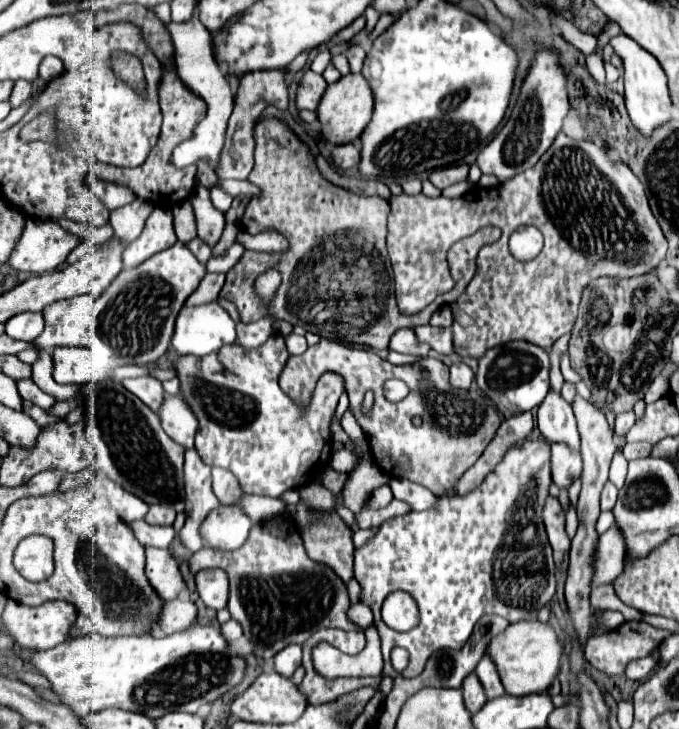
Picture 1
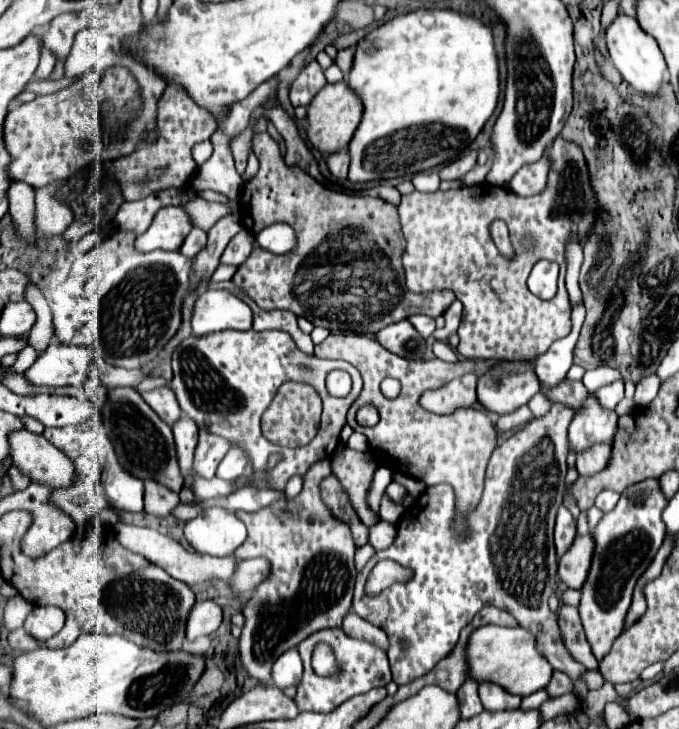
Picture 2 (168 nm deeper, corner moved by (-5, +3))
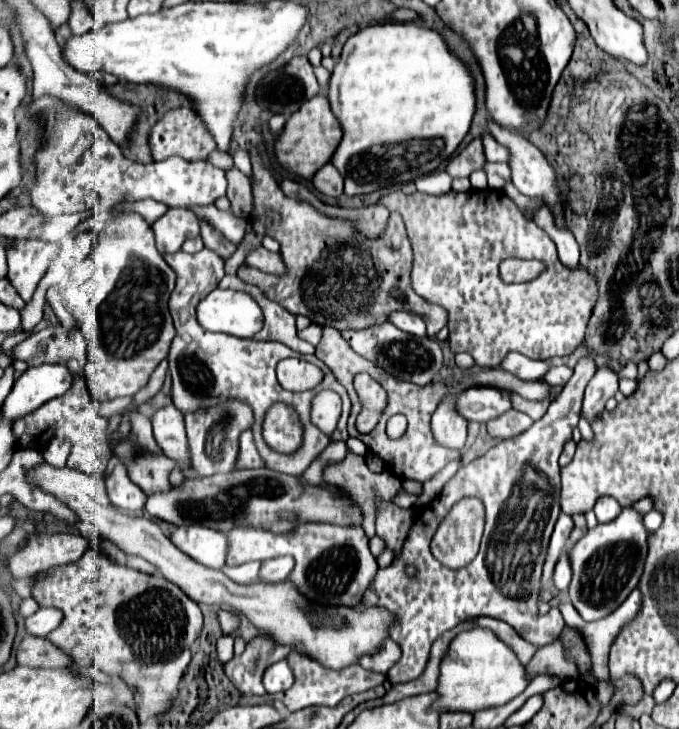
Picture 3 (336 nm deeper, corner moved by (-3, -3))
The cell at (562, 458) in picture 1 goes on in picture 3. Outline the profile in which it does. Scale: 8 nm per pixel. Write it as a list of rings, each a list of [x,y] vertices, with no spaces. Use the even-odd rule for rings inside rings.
[[[602,367],[596,371],[596,375],[590,379],[584,395],[582,405],[582,417],[592,425],[596,423],[606,407],[606,401],[612,399],[618,391],[618,377],[614,371]]]

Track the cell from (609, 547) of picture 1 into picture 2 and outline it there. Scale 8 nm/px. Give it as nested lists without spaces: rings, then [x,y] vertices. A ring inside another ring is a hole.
[[[592,535],[576,537],[574,545],[560,557],[558,561],[558,575],[570,589],[580,589],[586,581],[590,561],[594,551]]]

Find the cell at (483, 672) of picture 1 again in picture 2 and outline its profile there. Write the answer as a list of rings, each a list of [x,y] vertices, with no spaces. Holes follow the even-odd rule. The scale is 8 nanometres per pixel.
[[[482,683],[480,685],[480,701],[482,701],[484,709],[502,711],[502,709],[516,709],[516,707],[520,707],[522,697],[510,695],[508,691],[504,691],[502,687],[498,687],[494,683]]]

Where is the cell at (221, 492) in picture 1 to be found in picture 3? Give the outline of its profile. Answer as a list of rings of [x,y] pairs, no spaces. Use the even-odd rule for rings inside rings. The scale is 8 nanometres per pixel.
[[[246,429],[240,435],[240,453],[236,459],[236,469],[258,469],[264,467],[264,461],[260,459],[254,443],[252,443],[252,431]]]

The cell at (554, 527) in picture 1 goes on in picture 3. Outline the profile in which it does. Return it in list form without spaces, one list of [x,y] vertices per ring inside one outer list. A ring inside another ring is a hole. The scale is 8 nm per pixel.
[[[560,515],[558,517],[558,523],[554,527],[554,533],[552,533],[552,539],[550,539],[550,547],[548,547],[548,557],[546,557],[546,565],[544,565],[544,579],[542,579],[542,587],[544,589],[552,589],[552,573],[554,573],[554,565],[560,557],[560,553],[564,551],[566,547],[566,541],[570,537],[570,531],[572,531],[574,523],[572,523],[572,517],[568,515]]]

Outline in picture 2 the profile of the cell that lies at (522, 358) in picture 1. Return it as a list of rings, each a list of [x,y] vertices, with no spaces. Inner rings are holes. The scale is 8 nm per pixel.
[[[504,361],[478,379],[476,395],[482,409],[498,415],[512,413],[538,393],[538,377],[530,361]]]

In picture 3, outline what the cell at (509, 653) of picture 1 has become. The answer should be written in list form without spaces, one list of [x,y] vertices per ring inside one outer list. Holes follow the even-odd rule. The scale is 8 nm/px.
[[[474,627],[462,631],[452,643],[440,665],[440,679],[436,693],[440,699],[436,707],[442,711],[478,711],[492,705],[504,705],[510,699],[518,697],[530,685],[526,667],[520,663],[518,655],[510,645],[506,645],[494,631],[484,627]]]

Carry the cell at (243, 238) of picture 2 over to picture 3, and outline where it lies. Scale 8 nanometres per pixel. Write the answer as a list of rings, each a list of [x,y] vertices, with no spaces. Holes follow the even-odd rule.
[[[200,221],[200,235],[206,248],[216,251],[222,259],[228,259],[236,253],[236,245],[230,243],[228,239],[223,237],[214,227],[206,221]]]

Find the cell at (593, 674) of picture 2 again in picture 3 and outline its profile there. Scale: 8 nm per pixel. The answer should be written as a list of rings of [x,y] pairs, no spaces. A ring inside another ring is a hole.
[[[634,507],[622,509],[622,513],[604,525],[588,531],[570,551],[572,555],[572,583],[570,601],[584,621],[598,621],[616,611],[630,591],[638,585],[644,561],[648,555],[648,529],[642,523],[644,513]]]

